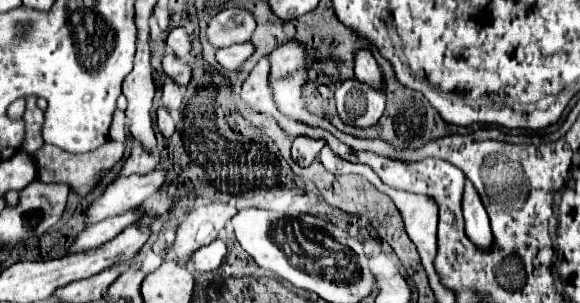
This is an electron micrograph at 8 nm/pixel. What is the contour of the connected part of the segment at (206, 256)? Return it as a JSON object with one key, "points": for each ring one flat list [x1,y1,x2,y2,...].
{"points":[[214,240,212,244,202,246,202,250,196,250,190,262,194,262,194,270,210,272,210,270,218,270,220,264,226,260,226,256,228,256,226,244,222,240]]}

